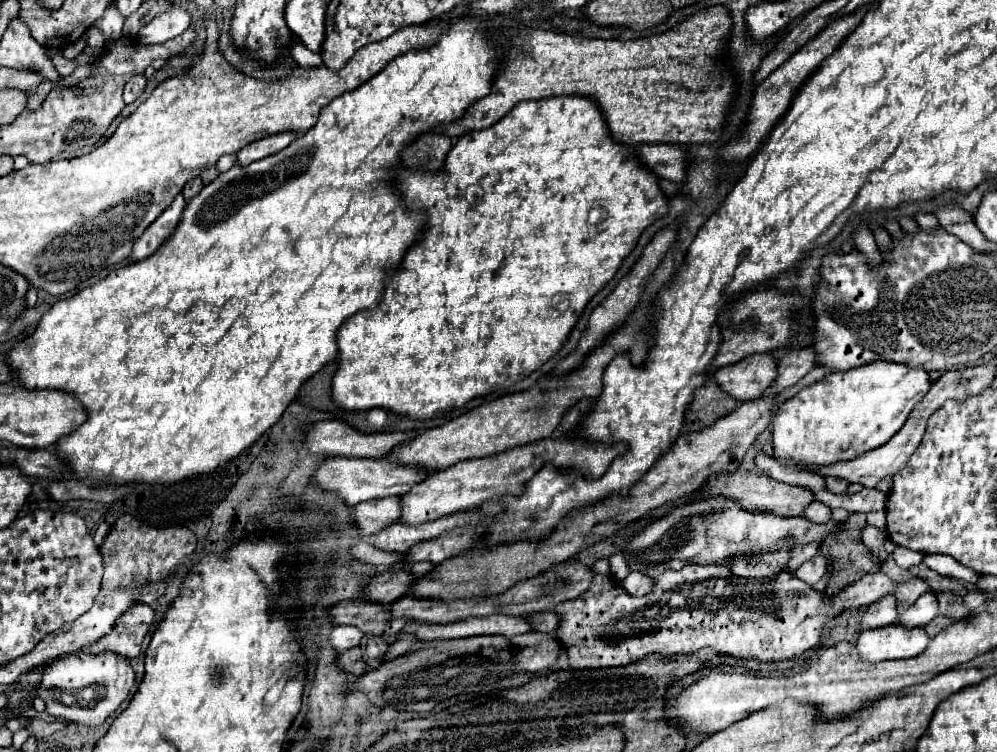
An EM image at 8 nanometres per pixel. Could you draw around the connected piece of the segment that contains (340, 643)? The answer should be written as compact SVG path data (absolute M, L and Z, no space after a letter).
M334 626L330 630L330 644L338 654L342 654L344 650L348 650L352 646L358 646L362 636L364 634L354 626Z

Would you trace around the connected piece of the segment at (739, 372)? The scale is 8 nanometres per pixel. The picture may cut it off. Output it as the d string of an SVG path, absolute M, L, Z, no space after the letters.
M752 354L736 364L718 368L714 374L722 390L734 394L734 398L742 402L764 396L768 386L774 384L776 376L778 364L772 354Z

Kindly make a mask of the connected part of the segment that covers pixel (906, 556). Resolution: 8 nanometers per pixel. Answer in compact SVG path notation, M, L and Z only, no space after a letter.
M896 546L896 550L892 552L892 556L894 556L894 560L896 560L896 564L900 568L912 568L912 566L920 564L922 558L924 558L924 554L914 552L914 550L908 550L904 546Z

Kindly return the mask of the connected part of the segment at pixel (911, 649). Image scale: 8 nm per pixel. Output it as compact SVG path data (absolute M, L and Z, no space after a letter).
M890 624L860 632L854 646L864 662L876 664L882 660L918 656L928 646L928 642L930 638L924 628L904 628L900 624Z

